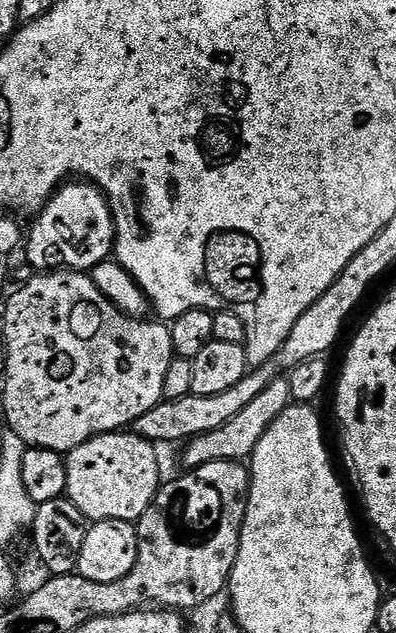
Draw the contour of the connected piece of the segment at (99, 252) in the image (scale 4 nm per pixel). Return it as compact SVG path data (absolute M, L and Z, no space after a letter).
M87 181L65 182L60 190L40 208L33 219L36 220L32 223L32 232L28 231L26 235L26 249L28 245L26 259L37 272L67 269L88 273L113 254L116 226L112 220L112 211L108 208L108 199L95 183Z

